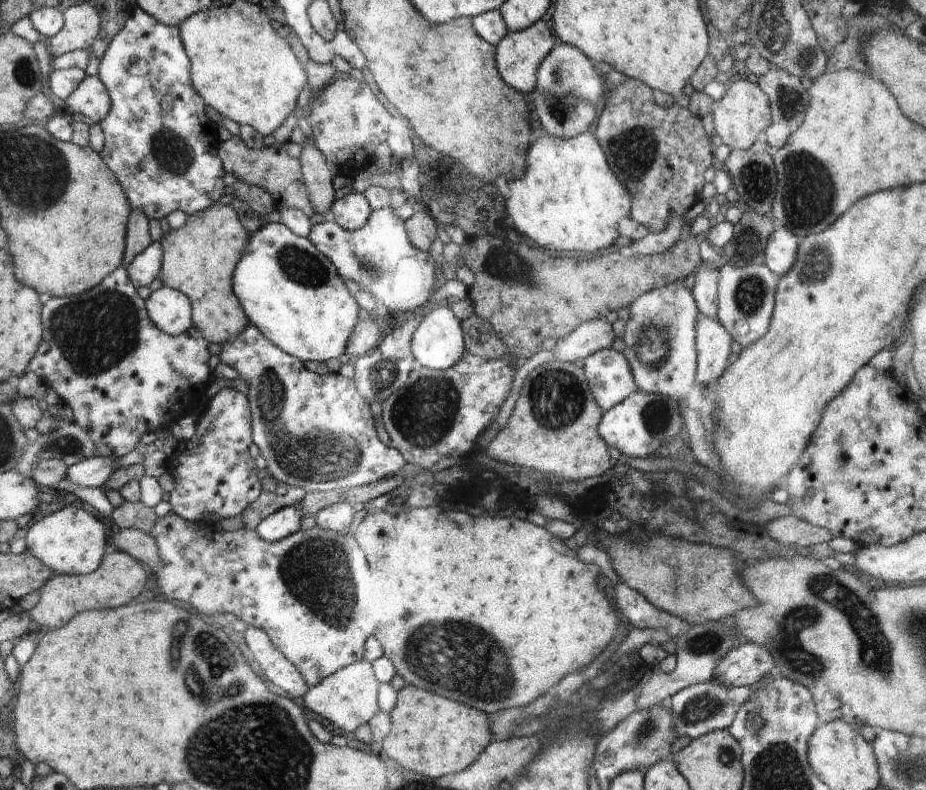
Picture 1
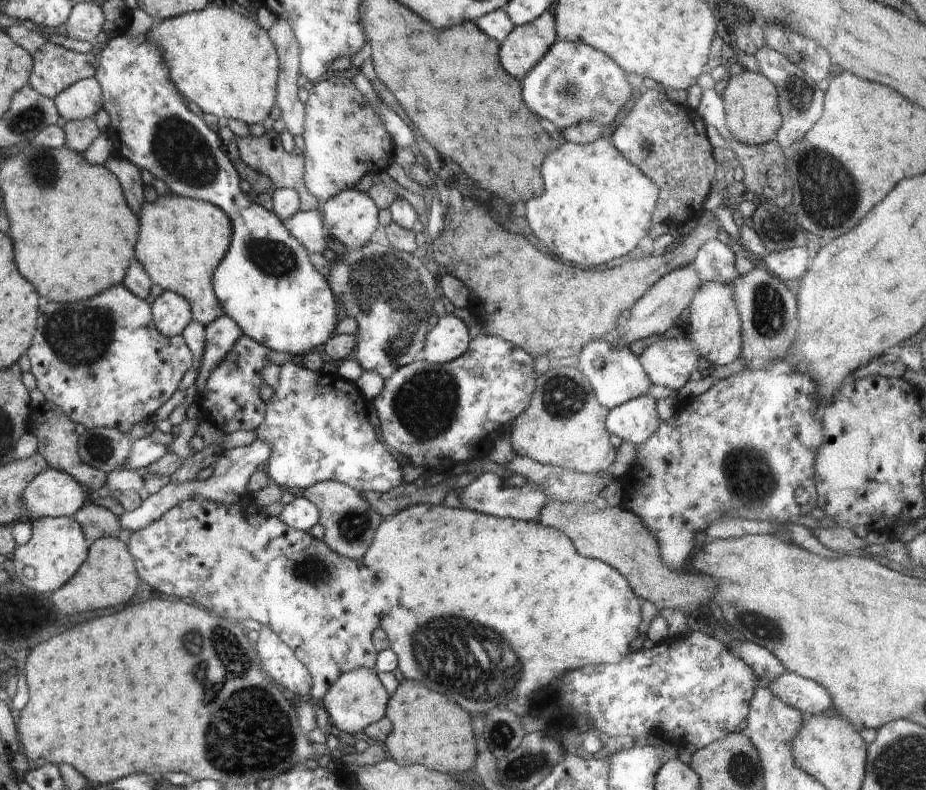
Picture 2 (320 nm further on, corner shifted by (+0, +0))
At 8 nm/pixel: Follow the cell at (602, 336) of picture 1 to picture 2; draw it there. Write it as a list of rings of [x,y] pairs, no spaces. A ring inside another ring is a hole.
[[[692,264],[672,270],[639,298],[638,302],[631,308],[631,318],[620,317],[618,327],[622,328],[626,346],[630,346],[636,340],[648,338],[652,334],[662,335],[668,328],[676,325],[678,316],[690,306],[696,291],[703,283],[697,274],[698,272]]]

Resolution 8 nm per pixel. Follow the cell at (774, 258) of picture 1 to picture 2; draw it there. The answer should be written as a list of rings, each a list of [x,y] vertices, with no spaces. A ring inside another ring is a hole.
[[[792,247],[783,251],[772,251],[763,256],[761,265],[772,275],[783,281],[801,279],[809,269],[807,247]]]

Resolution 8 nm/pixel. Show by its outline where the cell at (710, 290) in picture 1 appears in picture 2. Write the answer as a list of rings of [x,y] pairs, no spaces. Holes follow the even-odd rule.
[[[710,238],[697,250],[692,266],[702,282],[730,283],[739,275],[734,267],[735,254],[720,238]]]

